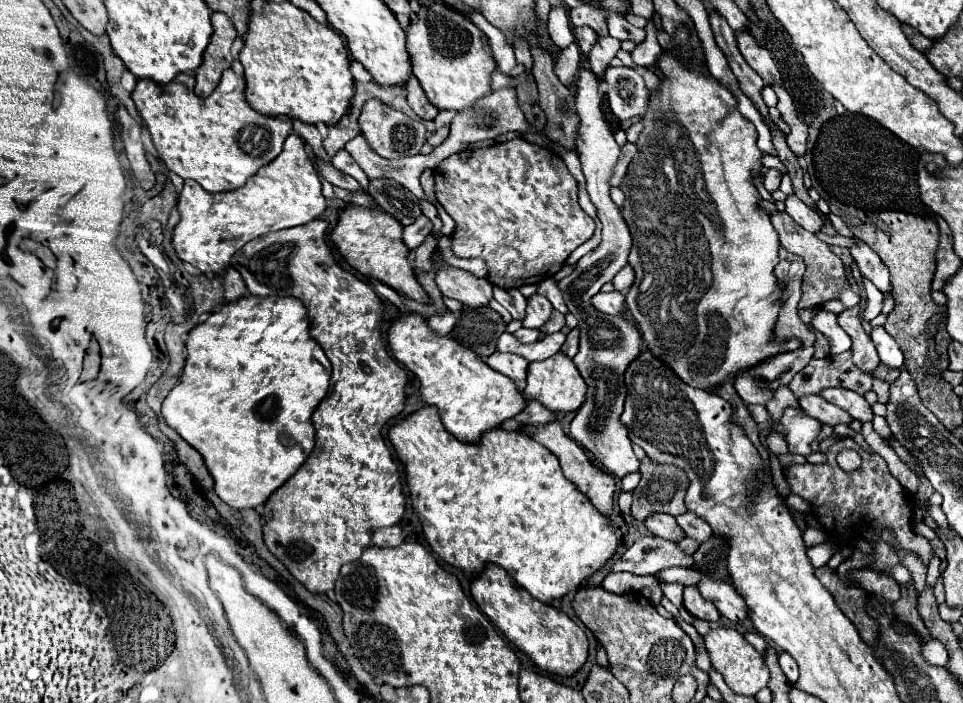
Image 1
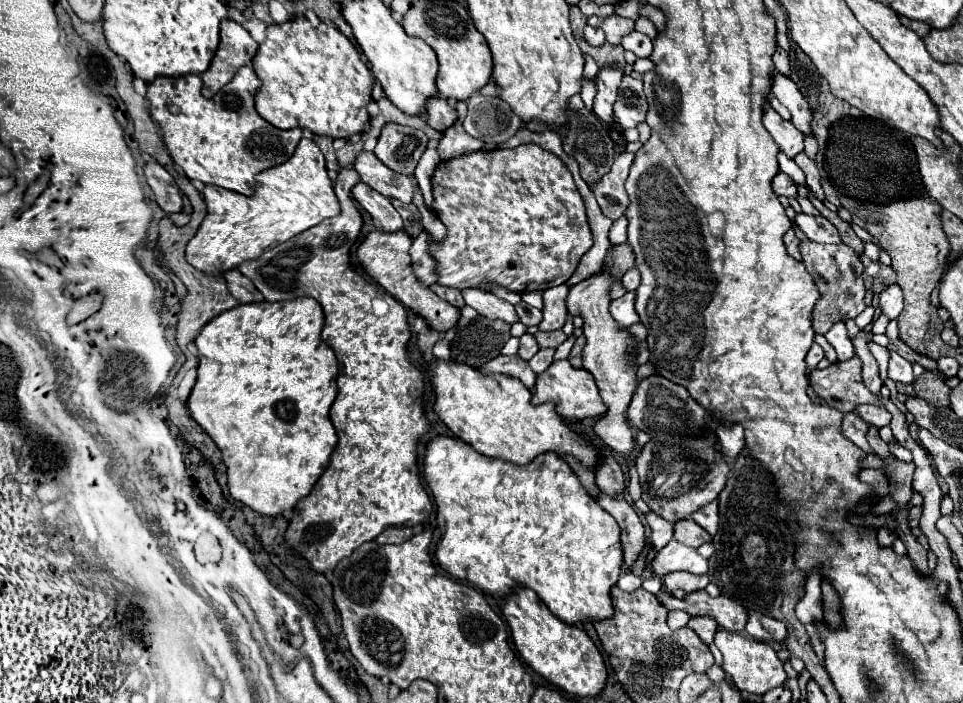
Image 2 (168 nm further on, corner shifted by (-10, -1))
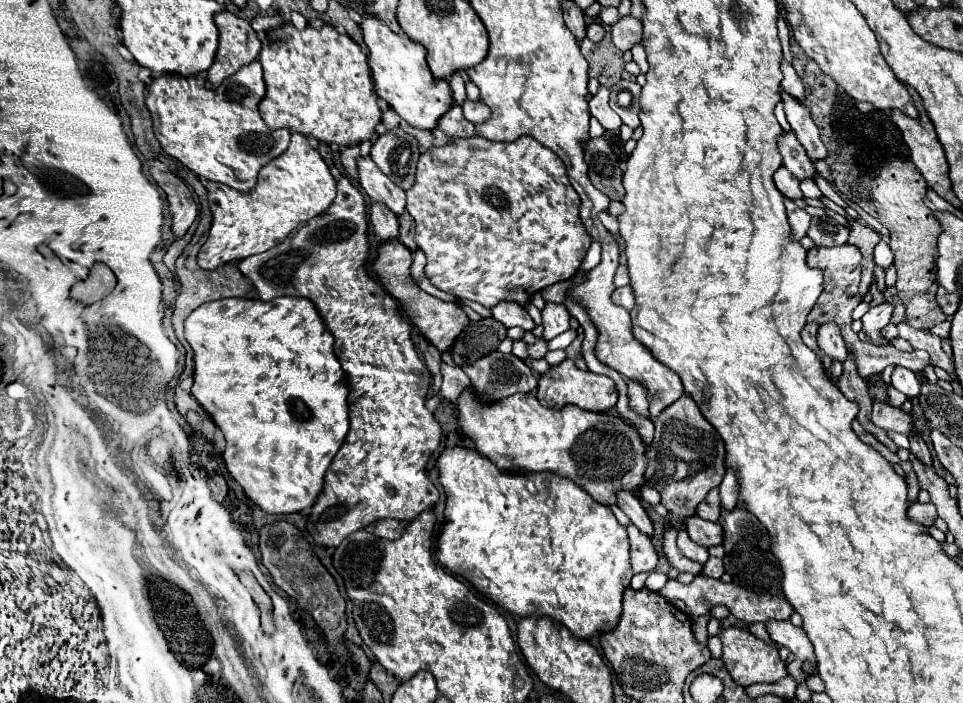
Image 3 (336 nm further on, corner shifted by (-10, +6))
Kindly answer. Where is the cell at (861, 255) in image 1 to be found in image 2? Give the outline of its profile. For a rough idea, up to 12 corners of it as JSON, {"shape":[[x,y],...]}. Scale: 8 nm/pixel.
{"shape":[[899,285],[879,293],[881,313],[895,319],[903,311]]}

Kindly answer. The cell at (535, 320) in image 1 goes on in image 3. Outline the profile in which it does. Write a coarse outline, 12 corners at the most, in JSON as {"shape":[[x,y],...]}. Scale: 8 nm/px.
{"shape":[[549,302],[543,314],[543,338],[569,330],[565,304]]}

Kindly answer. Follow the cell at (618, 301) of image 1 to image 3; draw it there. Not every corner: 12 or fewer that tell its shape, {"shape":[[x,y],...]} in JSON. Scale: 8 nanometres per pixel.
{"shape":[[629,286],[615,288],[611,300],[627,310],[635,308],[635,294]]}

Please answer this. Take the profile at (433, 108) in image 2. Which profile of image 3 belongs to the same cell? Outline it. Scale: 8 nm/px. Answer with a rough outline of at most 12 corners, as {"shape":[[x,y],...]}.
{"shape":[[459,104],[439,118],[449,138],[469,138],[475,126],[465,120]]}

